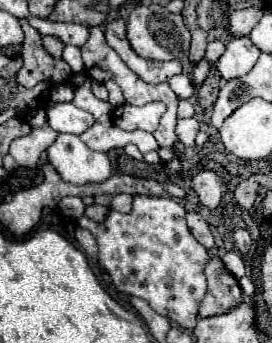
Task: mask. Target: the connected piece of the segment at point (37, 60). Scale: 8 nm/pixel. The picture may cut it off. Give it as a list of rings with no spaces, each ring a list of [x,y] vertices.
[[[22,18],[20,24],[24,28],[26,40],[22,44],[22,54],[20,54],[24,58],[24,66],[16,74],[16,82],[20,82],[20,86],[24,88],[32,88],[42,80],[52,86],[68,82],[72,74],[70,66],[62,58],[52,58],[52,54],[44,50],[42,34],[36,28],[32,28],[26,18]]]

